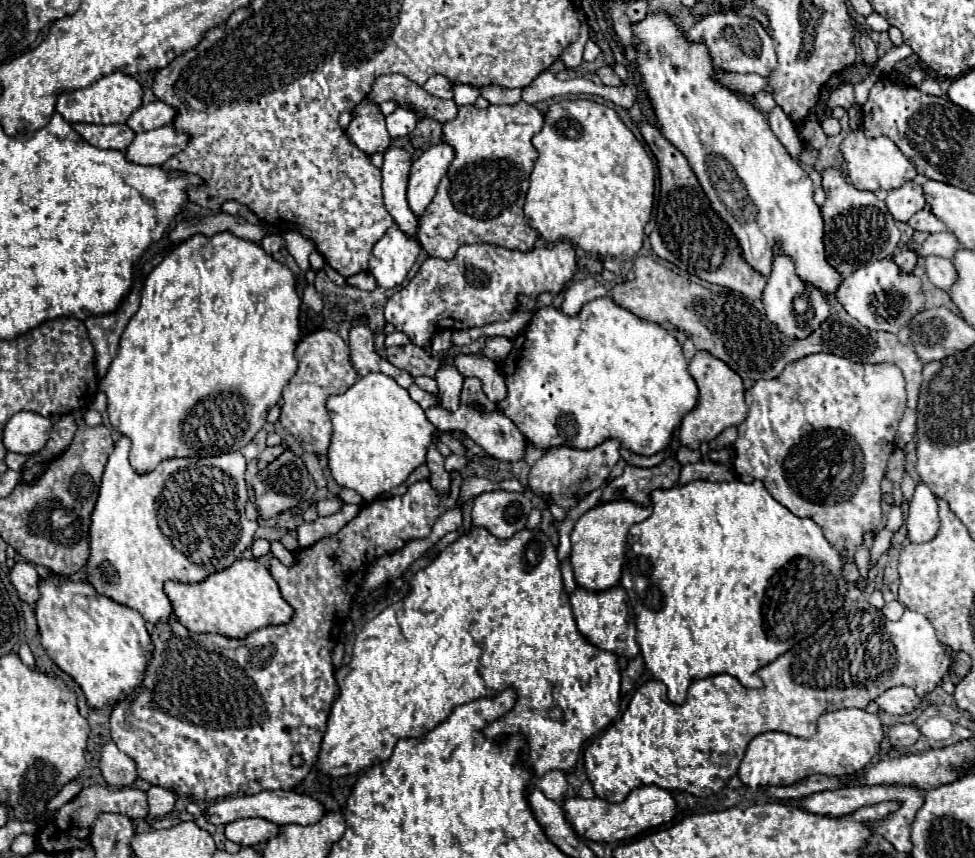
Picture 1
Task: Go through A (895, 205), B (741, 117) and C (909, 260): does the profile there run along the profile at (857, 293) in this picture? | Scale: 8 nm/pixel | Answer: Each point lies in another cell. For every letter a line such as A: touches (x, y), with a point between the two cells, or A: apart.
A: apart
B: touches (838, 289)
C: touches (901, 268)

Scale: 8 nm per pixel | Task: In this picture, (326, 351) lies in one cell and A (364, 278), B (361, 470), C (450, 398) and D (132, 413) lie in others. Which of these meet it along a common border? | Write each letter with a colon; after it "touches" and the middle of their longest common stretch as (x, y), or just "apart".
A: apart
B: touches (329, 414)
C: apart
D: touches (294, 373)

